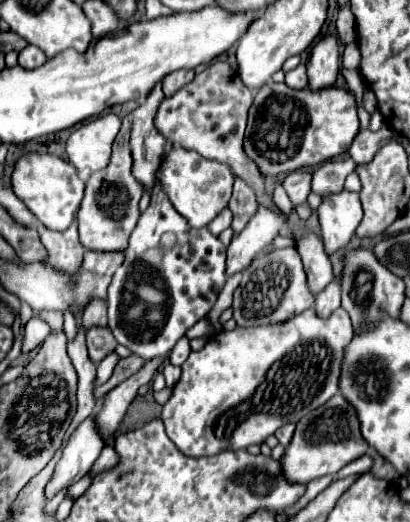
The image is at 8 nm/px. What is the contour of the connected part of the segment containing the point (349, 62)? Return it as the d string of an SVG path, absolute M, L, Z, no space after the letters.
M350 42L350 44L344 46L342 66L344 66L344 68L358 68L358 66L360 66L360 52L358 52L356 42Z

